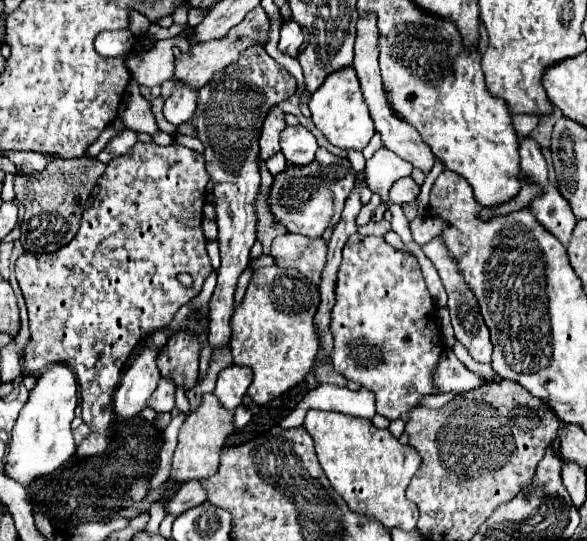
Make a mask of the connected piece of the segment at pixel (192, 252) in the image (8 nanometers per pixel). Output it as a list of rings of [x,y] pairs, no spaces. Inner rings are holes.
[[[138,142],[130,152],[126,152],[124,156],[118,156],[118,158],[112,158],[108,162],[108,168],[104,172],[104,176],[100,176],[100,180],[96,182],[92,194],[90,194],[90,200],[84,208],[84,214],[82,214],[82,224],[80,224],[80,230],[76,234],[76,238],[66,244],[64,248],[60,248],[58,252],[54,254],[22,254],[18,260],[16,260],[16,278],[18,278],[18,284],[20,284],[20,290],[24,294],[24,300],[26,300],[26,306],[28,306],[28,316],[30,316],[30,334],[32,334],[32,340],[28,342],[28,346],[24,348],[24,372],[26,374],[34,374],[34,376],[40,376],[44,372],[46,366],[50,364],[56,364],[56,362],[62,362],[62,364],[68,364],[74,368],[74,376],[78,380],[78,386],[80,386],[80,406],[82,406],[82,420],[86,424],[92,426],[92,434],[90,438],[86,438],[78,448],[76,448],[76,454],[78,456],[94,456],[94,454],[102,454],[108,446],[108,428],[110,428],[110,422],[114,420],[114,412],[112,412],[112,396],[114,396],[114,388],[118,388],[118,382],[120,382],[120,376],[122,376],[122,368],[126,364],[126,360],[130,358],[132,350],[142,342],[142,338],[146,334],[150,334],[152,330],[158,330],[162,326],[168,326],[174,318],[174,314],[180,310],[180,306],[184,306],[186,302],[190,302],[200,290],[202,290],[202,284],[204,280],[210,276],[212,272],[212,266],[210,266],[210,258],[206,254],[206,238],[204,238],[204,232],[202,232],[202,208],[204,208],[204,198],[206,198],[206,184],[208,184],[208,174],[206,174],[206,168],[204,168],[204,158],[200,152],[196,150],[190,150],[190,148],[184,148],[180,144],[172,144],[172,146],[158,146],[158,144],[144,144],[144,142]],[[178,274],[190,274],[194,278],[194,284],[192,286],[182,286],[178,282]]]

